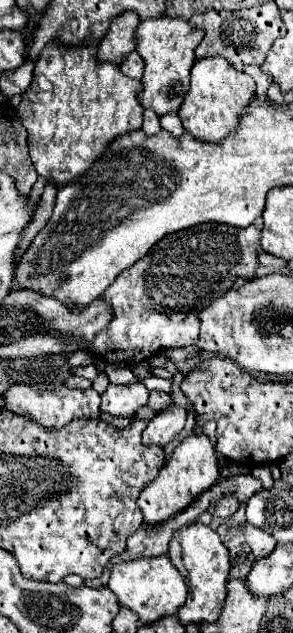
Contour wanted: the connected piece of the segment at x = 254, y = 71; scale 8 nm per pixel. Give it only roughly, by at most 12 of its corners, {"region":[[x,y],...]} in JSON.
{"region":[[249,66],[245,72],[255,80],[257,94],[267,94],[271,78],[261,66]]}

